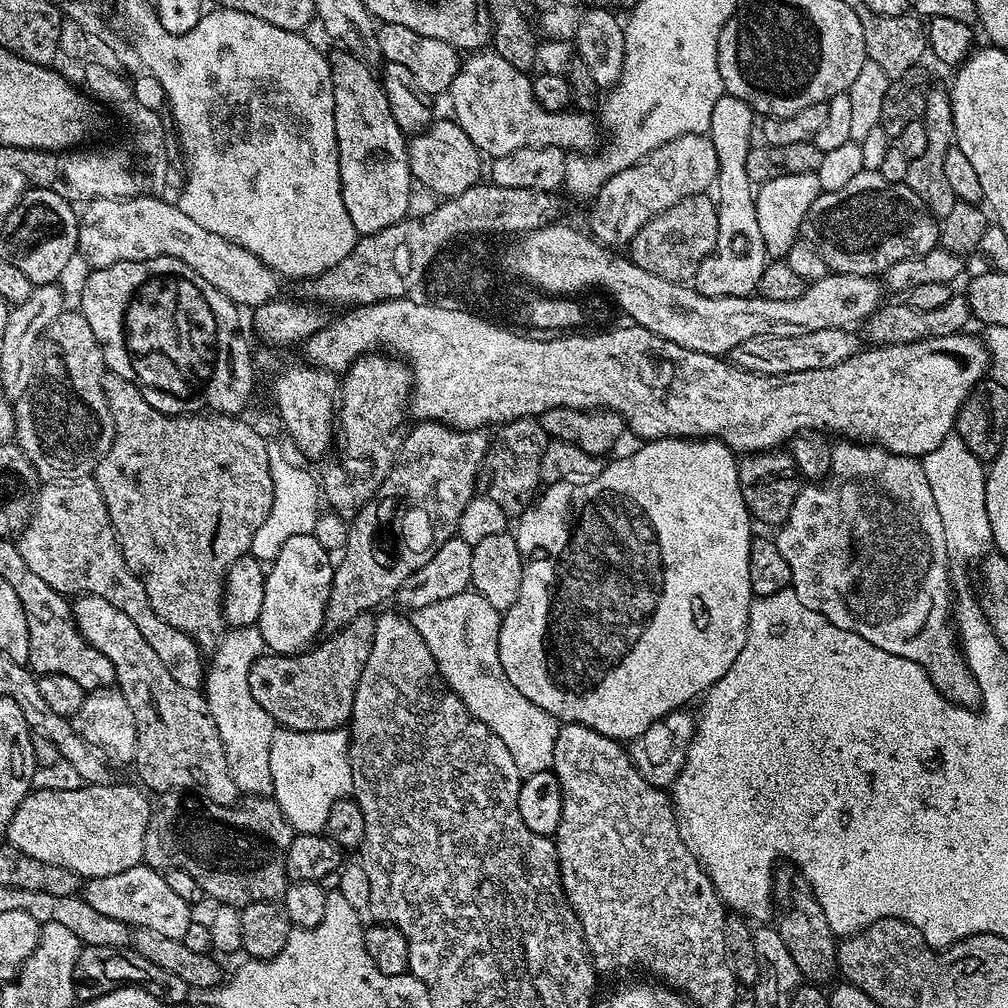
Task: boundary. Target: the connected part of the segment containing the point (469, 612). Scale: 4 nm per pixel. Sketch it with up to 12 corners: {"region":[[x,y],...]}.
{"region":[[475,590],[410,616],[439,679],[521,777],[560,724],[506,678],[502,614]]}

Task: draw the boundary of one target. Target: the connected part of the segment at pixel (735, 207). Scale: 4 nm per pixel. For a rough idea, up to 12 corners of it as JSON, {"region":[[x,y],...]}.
{"region":[[725,93],[718,156],[718,241],[692,279],[704,297],[753,295],[768,263],[746,174],[756,114]]}

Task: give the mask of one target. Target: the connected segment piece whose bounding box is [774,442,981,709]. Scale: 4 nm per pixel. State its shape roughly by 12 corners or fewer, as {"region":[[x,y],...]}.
{"region":[[833,443],[774,536],[810,610],[981,703],[923,463]]}

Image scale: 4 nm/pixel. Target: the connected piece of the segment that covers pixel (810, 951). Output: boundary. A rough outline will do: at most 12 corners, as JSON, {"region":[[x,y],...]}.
{"region":[[795,867],[775,869],[771,903],[801,977],[838,972],[838,940]]}

